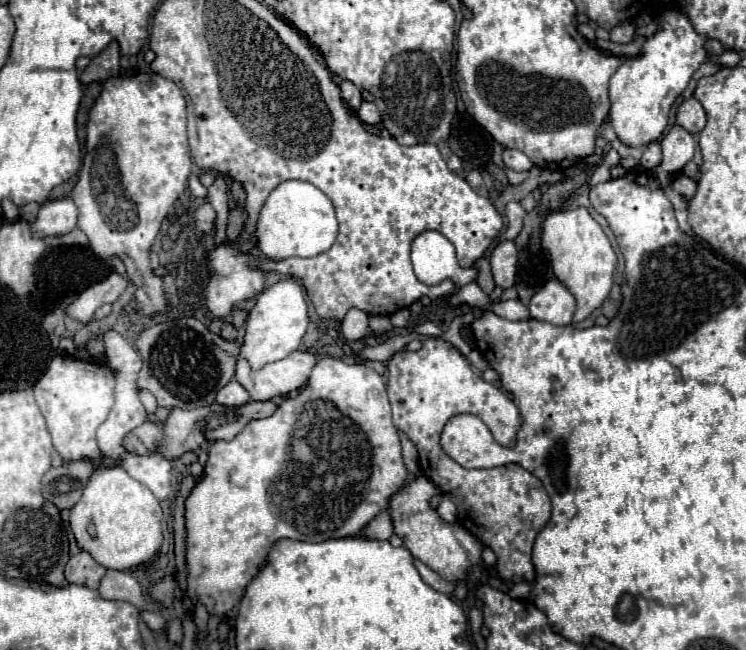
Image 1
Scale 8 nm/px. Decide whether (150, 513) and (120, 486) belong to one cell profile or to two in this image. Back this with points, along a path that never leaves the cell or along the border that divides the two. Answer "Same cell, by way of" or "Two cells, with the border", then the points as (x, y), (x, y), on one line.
Same cell, by way of (145, 504)

